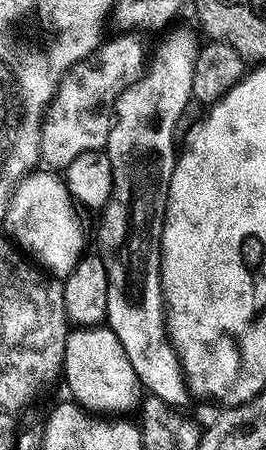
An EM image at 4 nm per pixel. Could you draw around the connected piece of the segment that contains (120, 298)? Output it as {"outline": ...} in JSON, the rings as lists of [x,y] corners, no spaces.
{"outline":[[[168,30],[163,40],[155,47],[155,52],[150,52],[149,62],[145,70],[136,79],[135,83],[129,85],[119,95],[119,100],[115,103],[114,122],[111,125],[111,132],[107,138],[105,148],[109,159],[109,165],[112,167],[112,191],[107,199],[107,203],[101,208],[103,220],[99,223],[99,248],[97,254],[103,260],[105,273],[109,277],[109,301],[107,302],[106,326],[111,328],[113,333],[117,333],[117,341],[121,341],[121,349],[125,349],[125,354],[129,356],[129,361],[133,365],[133,373],[137,373],[140,384],[150,394],[161,397],[161,401],[170,403],[171,406],[182,408],[183,402],[189,399],[187,384],[183,378],[183,369],[179,364],[179,358],[175,356],[175,351],[171,348],[170,340],[167,338],[167,327],[165,324],[165,308],[163,306],[163,274],[161,273],[161,249],[163,248],[163,222],[165,221],[165,209],[167,208],[167,194],[169,193],[169,181],[173,177],[177,150],[175,151],[175,130],[179,127],[179,118],[187,111],[187,103],[192,102],[191,90],[193,89],[193,65],[200,49],[200,44],[195,43],[195,35],[191,31],[171,31]]]}

